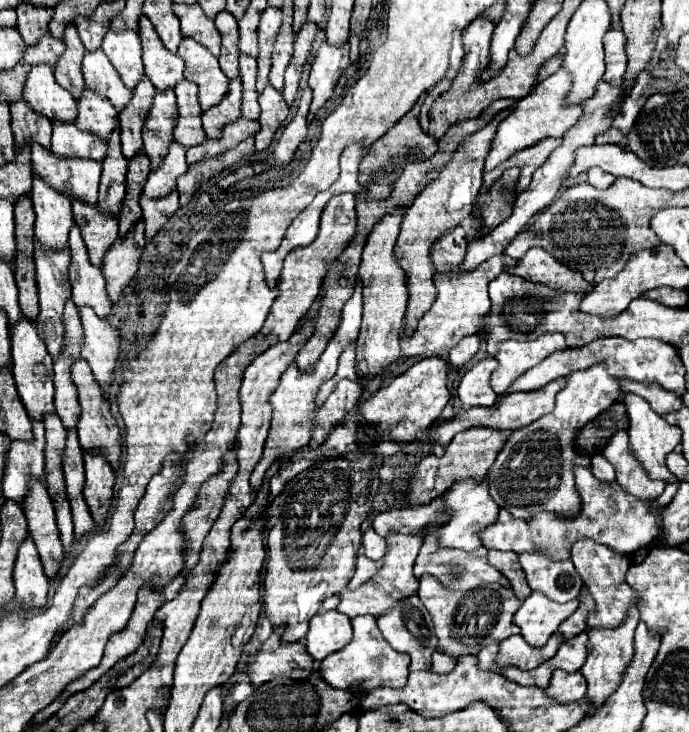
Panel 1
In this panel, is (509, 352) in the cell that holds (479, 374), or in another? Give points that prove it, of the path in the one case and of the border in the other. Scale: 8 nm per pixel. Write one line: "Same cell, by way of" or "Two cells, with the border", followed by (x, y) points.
Two cells, with the border (495, 358), (498, 360), (499, 365), (490, 377), (490, 385), (494, 393), (499, 396)

